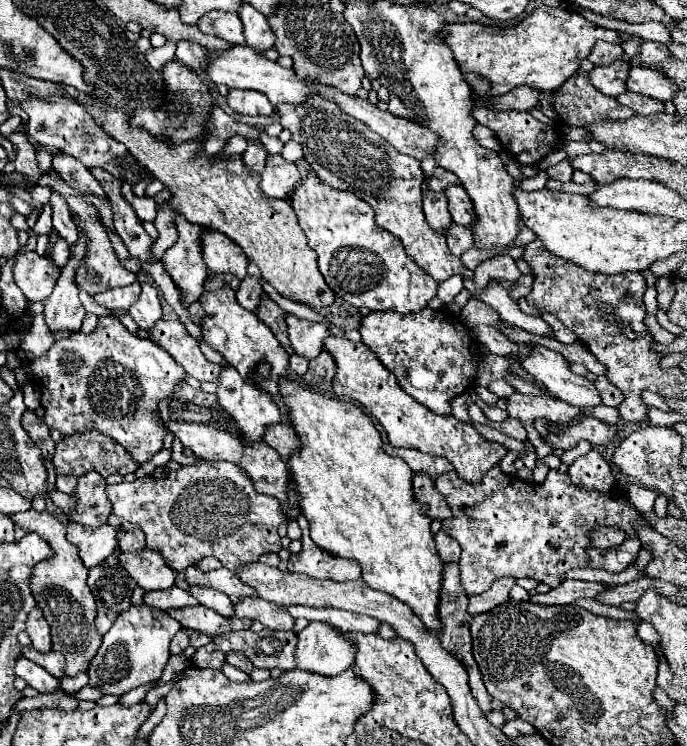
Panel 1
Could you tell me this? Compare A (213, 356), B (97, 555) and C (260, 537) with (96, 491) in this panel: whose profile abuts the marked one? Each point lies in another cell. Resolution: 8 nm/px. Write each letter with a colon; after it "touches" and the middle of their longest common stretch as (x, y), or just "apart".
A: apart
B: touches (85, 524)
C: touches (108, 498)

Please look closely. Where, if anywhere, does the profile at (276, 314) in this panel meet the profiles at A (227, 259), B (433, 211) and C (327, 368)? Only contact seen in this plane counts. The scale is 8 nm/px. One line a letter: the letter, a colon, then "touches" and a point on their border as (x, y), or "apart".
A: apart
B: apart
C: apart

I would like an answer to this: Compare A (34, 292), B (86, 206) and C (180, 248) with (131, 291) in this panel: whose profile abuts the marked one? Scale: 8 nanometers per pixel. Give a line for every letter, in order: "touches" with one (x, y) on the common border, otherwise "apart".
A: apart
B: touches (115, 287)
C: apart

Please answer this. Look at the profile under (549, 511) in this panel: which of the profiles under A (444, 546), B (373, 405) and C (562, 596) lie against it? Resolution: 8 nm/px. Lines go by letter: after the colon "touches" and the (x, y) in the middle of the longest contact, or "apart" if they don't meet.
A: touches (456, 540)
B: touches (474, 482)
C: touches (559, 585)

